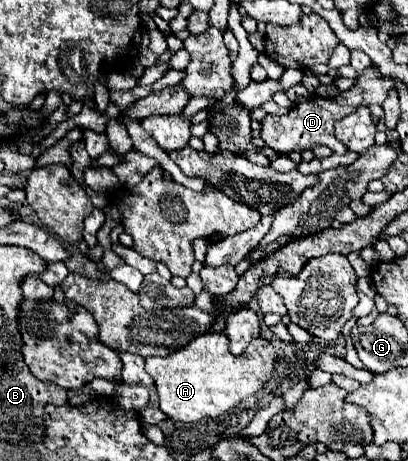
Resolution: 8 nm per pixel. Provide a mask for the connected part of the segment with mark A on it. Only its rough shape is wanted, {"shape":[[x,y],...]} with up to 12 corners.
{"shape":[[223,332],[145,358],[161,412],[217,418],[271,378],[275,350]]}

